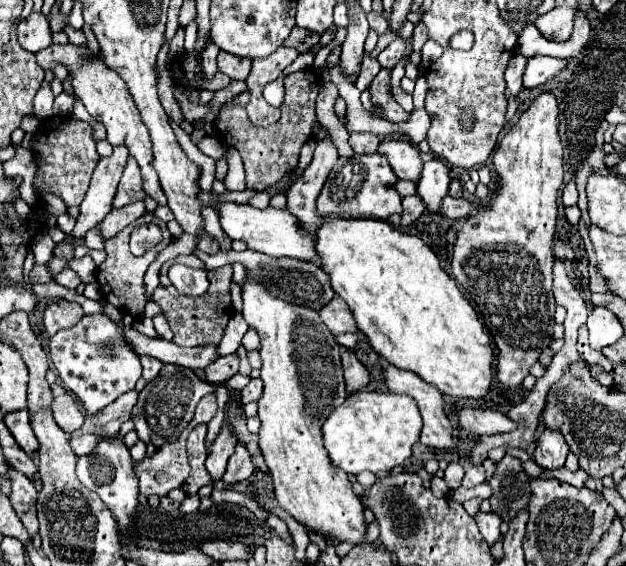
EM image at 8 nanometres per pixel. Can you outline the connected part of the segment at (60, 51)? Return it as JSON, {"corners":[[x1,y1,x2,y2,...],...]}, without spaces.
{"corners":[[51,44,47,50,41,50,37,54,37,62,41,68,55,68,57,64,65,64,71,72,73,72,73,94,75,98,79,98,87,112,95,118,101,120,101,124,107,128,107,142,111,146,127,146,129,154,137,160,139,170,141,170,141,178,143,178,143,190,147,196,151,196,153,200,157,200,157,204,167,204,163,188,159,186,159,178,155,174,153,168,153,152,151,152,151,140,149,140,149,130,145,128,145,124,141,122,139,110,131,98,131,94,127,92,125,82,117,76,117,72,109,70,103,62,103,58,85,58,87,48,79,48,73,44]]}

